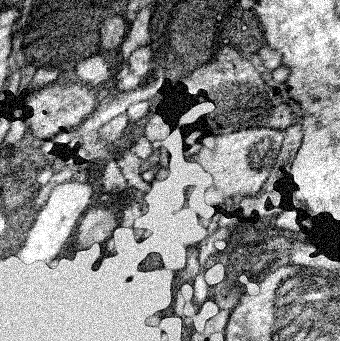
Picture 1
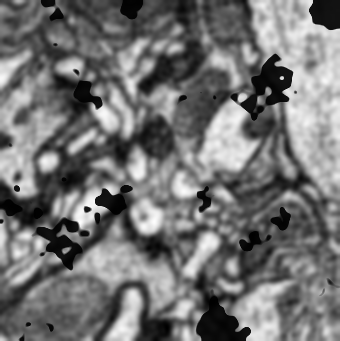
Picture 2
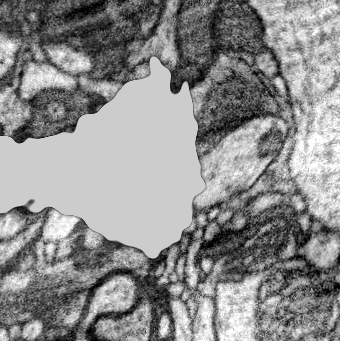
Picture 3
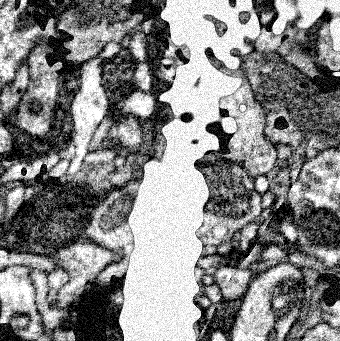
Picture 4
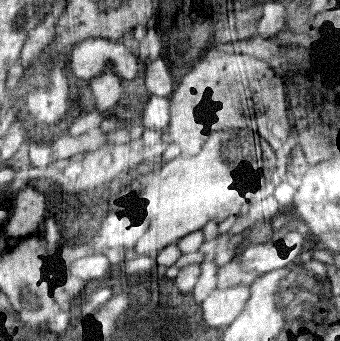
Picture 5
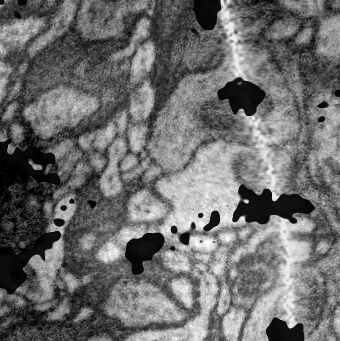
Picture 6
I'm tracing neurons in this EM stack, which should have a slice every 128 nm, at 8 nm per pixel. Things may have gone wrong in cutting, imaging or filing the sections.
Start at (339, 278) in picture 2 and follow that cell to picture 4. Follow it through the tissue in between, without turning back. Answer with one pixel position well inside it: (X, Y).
(272, 306)

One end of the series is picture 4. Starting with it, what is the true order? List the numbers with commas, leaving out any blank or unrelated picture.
4, 5, 6, 1, 3, 2

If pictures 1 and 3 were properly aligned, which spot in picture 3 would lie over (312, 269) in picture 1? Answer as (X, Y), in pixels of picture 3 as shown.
(294, 269)

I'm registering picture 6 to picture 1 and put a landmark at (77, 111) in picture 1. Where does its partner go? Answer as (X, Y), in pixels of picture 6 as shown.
(81, 112)

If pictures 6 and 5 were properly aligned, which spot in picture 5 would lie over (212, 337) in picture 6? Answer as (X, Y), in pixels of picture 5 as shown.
(186, 332)

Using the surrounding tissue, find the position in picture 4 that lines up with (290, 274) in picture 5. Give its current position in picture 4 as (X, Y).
(285, 271)

